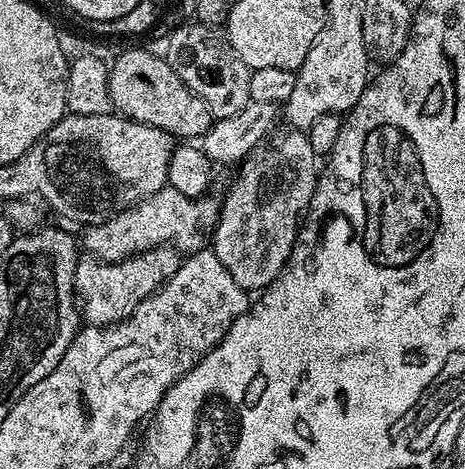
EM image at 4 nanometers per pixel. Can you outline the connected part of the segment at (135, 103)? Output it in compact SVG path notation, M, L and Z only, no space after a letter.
M127 50L114 63L110 63L107 75L109 76L109 96L112 107L122 117L132 122L149 124L153 128L161 128L175 140L195 140L203 136L210 129L213 119L209 108L191 91L185 83L173 72L166 57L154 54L151 50Z

